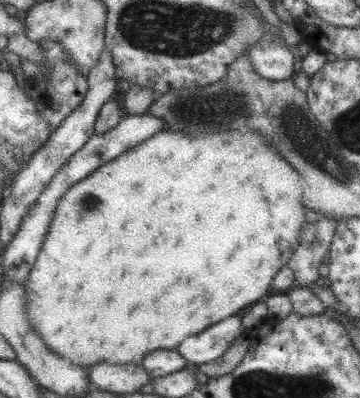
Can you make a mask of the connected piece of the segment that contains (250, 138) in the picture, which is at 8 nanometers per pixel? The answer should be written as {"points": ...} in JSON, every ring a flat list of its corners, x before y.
{"points":[[162,130,152,138,138,144,133,150,124,151,120,156,109,160,93,174,72,185,60,198,55,208,49,232,42,244,42,250,35,260,28,280,24,282,27,298,27,319,53,353,72,360,86,370,90,365,102,362,110,364,141,364,143,356,156,348,176,348,186,336,200,334,209,326,234,316,240,308,252,306,264,298,278,271,288,264,300,243,306,221,302,204,300,176,256,130,230,130,214,134,188,136,184,132]]}

